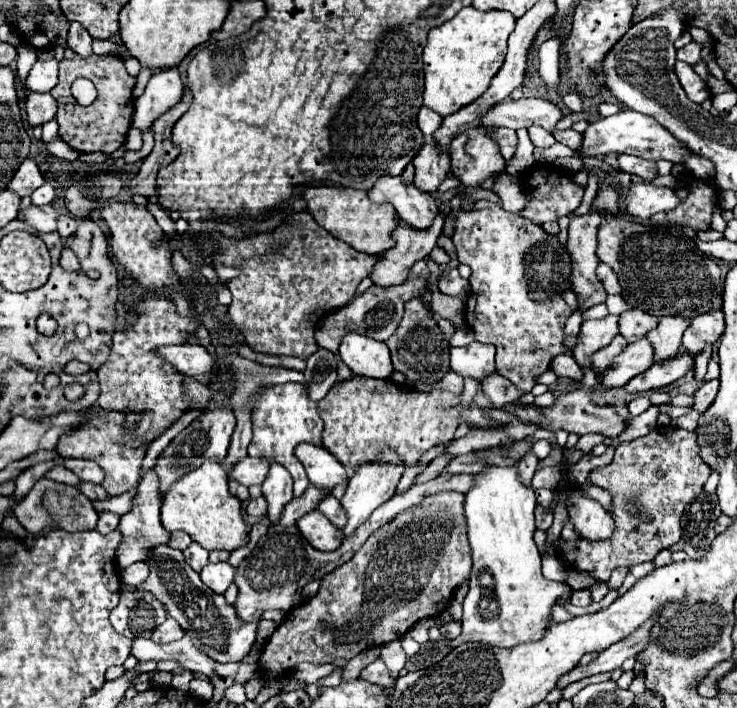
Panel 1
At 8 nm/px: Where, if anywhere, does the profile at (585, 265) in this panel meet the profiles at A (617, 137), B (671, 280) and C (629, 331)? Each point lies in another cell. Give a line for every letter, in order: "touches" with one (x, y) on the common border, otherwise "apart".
A: apart
B: touches (597, 241)
C: apart

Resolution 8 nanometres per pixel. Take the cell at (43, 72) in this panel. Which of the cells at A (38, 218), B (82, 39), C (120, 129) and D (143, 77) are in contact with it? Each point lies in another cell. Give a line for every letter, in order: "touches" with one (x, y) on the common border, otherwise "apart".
A: apart
B: apart
C: touches (57, 77)
D: apart

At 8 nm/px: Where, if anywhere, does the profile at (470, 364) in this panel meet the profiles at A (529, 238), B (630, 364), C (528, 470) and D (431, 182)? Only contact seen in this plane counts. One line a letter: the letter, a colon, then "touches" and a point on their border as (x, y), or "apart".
A: touches (494, 353)
B: apart
C: apart
D: apart

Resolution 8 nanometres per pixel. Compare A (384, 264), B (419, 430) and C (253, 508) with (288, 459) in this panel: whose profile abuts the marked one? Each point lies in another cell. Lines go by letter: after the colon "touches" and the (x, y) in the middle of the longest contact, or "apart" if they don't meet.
A: apart
B: touches (322, 424)
C: apart

